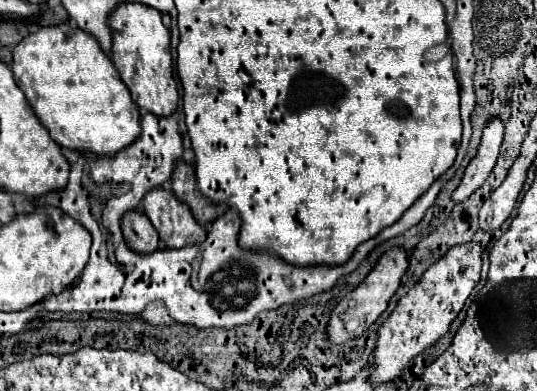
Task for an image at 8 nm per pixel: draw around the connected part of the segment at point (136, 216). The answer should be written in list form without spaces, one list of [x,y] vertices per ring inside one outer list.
[[[141,211],[125,213],[121,229],[127,245],[135,253],[153,253],[159,249],[159,233],[153,229],[151,221]]]

